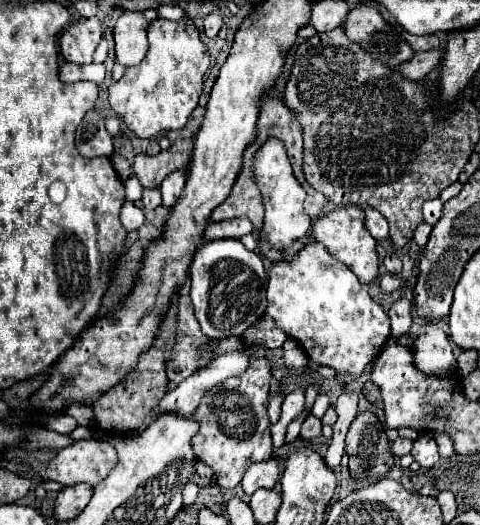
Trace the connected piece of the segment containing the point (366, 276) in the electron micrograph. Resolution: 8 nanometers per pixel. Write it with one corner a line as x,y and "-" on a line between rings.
344,206
330,210
328,214
320,216
312,224
312,236
320,244
326,246
328,252
332,252
334,258
344,262
362,284
370,284
378,278
378,254
376,254
376,240
370,236
370,232
364,226
364,212
360,206

